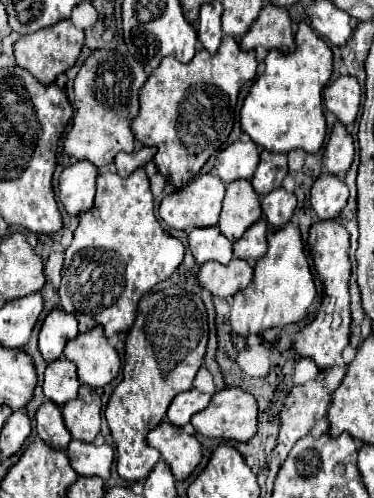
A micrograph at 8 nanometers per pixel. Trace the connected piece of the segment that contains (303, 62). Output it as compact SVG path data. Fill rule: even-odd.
M298 23L296 29L296 51L280 53L270 49L266 57L266 69L252 85L240 111L242 129L250 139L266 149L260 155L260 165L252 177L252 187L258 195L280 187L288 175L286 155L292 149L304 149L306 153L318 153L326 137L326 121L322 113L322 89L332 75L332 51L326 41L314 33L306 23ZM276 151L276 153L272 153Z

